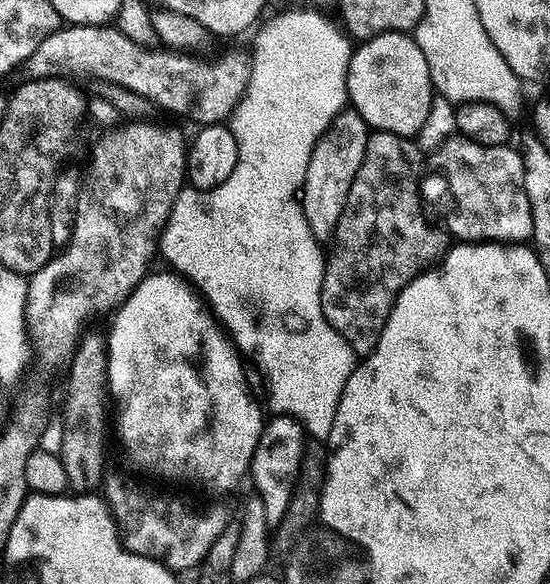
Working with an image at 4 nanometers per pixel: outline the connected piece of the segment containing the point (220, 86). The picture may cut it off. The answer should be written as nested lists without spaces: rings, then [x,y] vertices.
[[[71,24],[60,26],[40,46],[32,57],[33,75],[38,78],[53,73],[58,78],[91,76],[91,81],[103,80],[127,87],[142,95],[151,105],[187,116],[198,126],[221,124],[234,115],[234,108],[246,94],[250,81],[252,56],[230,48],[211,60],[202,56],[189,56],[186,50],[171,50],[165,46],[147,46],[124,38],[117,27],[101,24]]]

